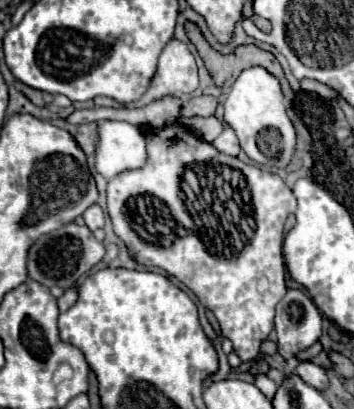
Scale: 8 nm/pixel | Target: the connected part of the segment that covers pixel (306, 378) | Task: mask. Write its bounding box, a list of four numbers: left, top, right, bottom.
[296,361,328,391]

